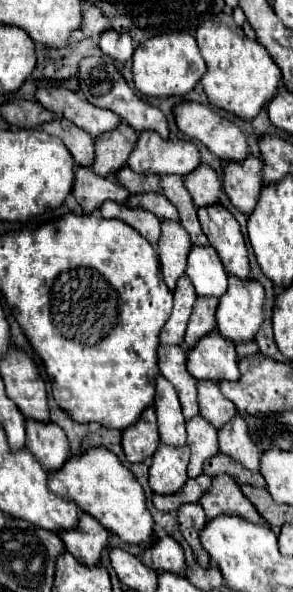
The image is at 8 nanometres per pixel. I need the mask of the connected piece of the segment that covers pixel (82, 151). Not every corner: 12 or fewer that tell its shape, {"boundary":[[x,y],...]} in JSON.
{"boundary":[[68,119],[40,129],[62,139],[78,165],[92,165],[94,139]]}

